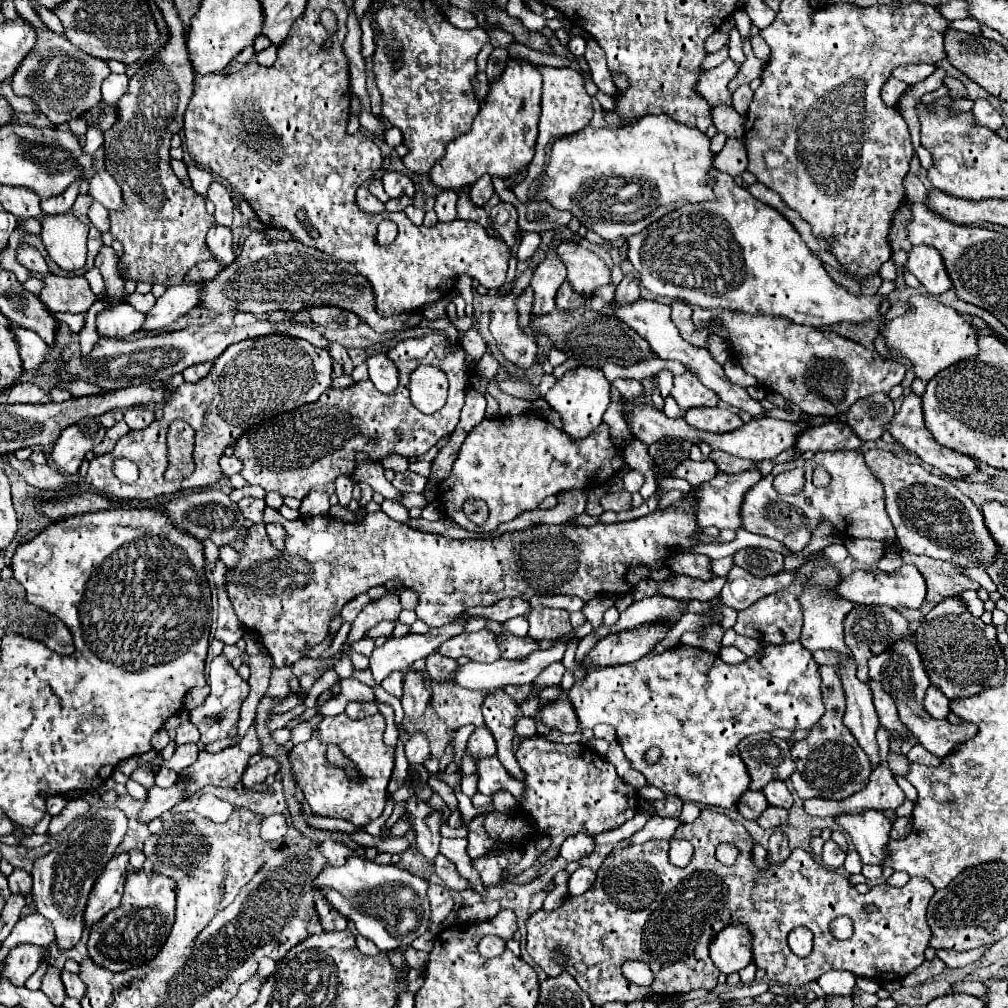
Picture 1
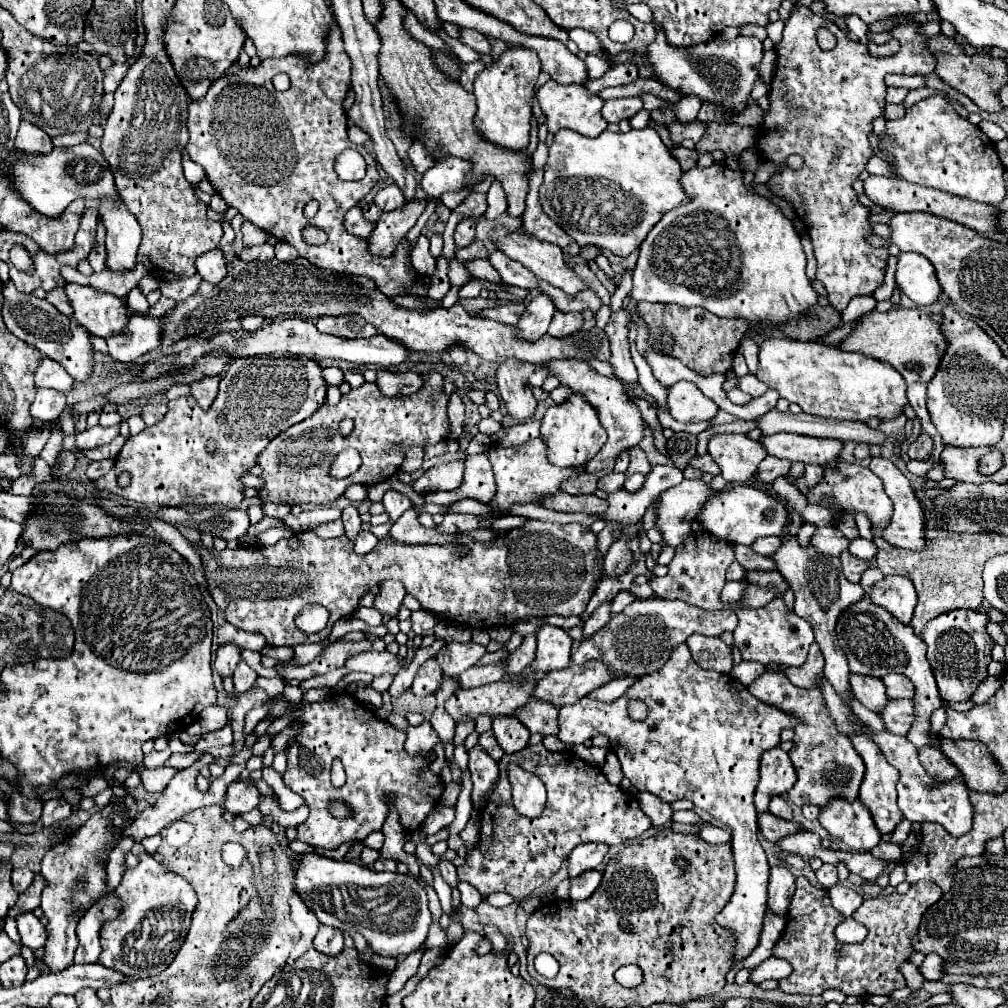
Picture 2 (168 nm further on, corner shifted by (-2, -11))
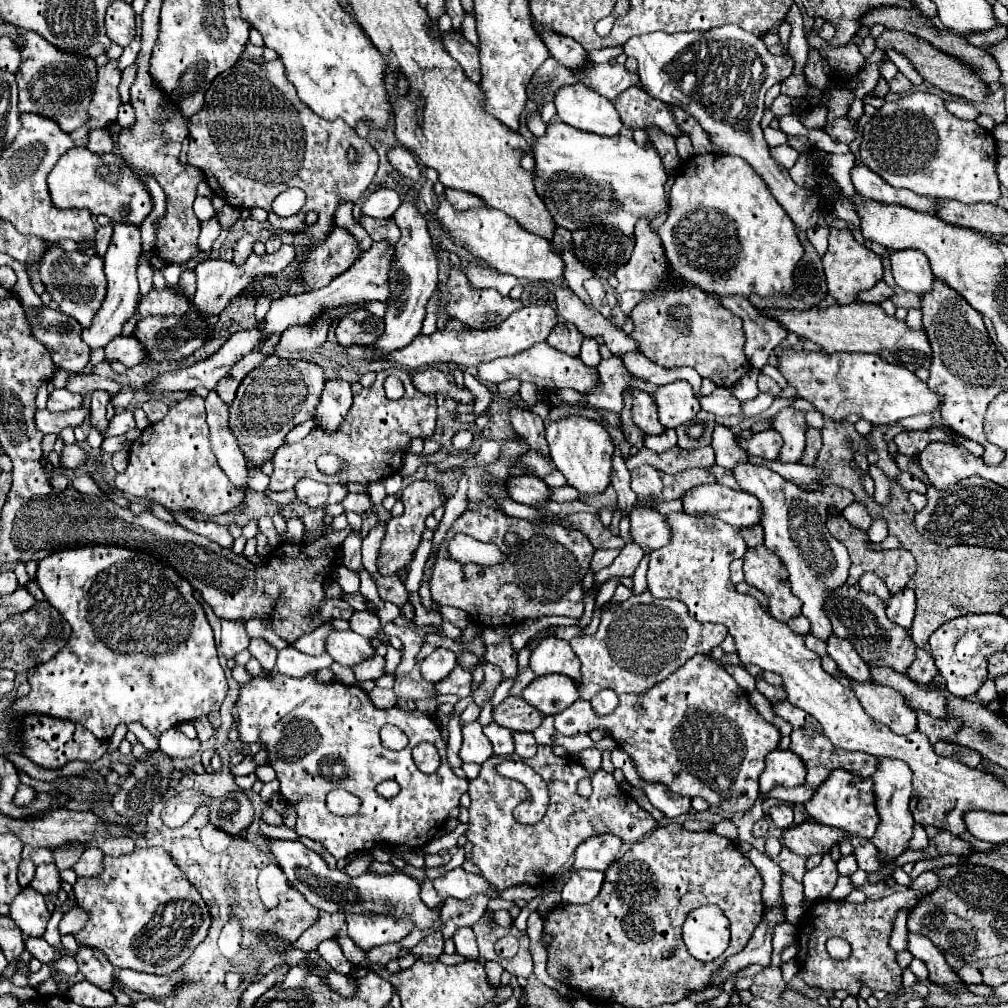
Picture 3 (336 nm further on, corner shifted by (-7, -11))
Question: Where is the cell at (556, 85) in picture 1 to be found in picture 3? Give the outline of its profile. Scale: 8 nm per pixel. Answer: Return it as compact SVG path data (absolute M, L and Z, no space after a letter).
M581 82L563 86L555 94L555 106L561 122L585 132L617 136L623 128L613 102L589 90L589 86L581 86Z

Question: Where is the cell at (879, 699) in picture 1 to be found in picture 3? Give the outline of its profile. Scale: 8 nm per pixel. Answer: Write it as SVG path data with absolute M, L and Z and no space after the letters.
M831 634L827 638L827 654L835 660L835 664L839 666L839 670L843 670L853 680L857 678L857 682L871 682L867 664L853 650L853 646L849 642L845 642L843 638L837 638L835 634Z

